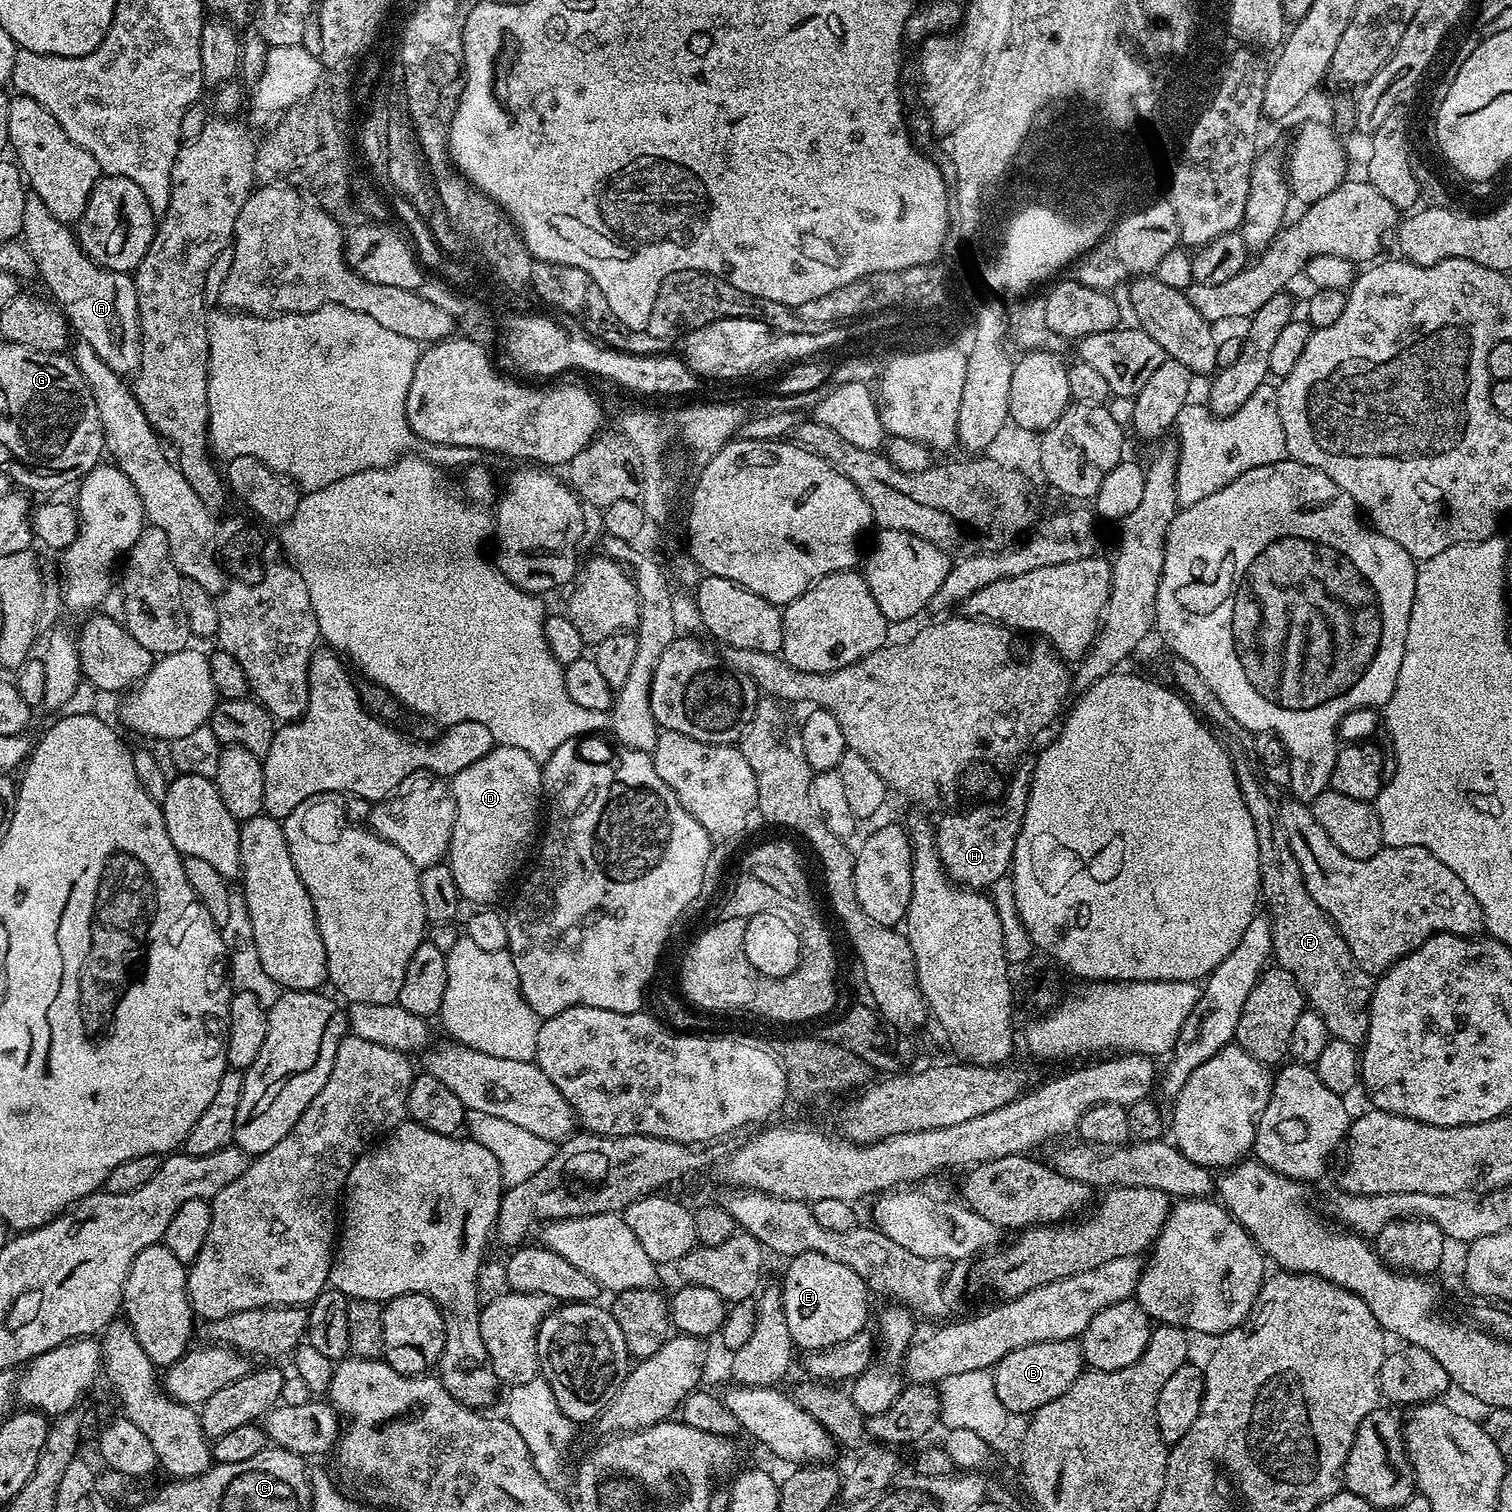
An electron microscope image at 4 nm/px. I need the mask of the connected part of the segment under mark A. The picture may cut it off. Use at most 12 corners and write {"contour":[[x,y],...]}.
{"contour":[[28,190],[22,243],[64,319],[119,376],[140,366],[135,279],[85,254]]}

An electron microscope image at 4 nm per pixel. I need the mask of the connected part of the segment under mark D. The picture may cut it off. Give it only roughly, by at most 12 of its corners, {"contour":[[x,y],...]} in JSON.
{"contour":[[493,746],[451,777],[446,862],[488,906],[528,856],[541,761]]}

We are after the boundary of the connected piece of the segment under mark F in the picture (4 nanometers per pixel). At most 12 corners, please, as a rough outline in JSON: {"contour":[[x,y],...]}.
{"contour":[[1226,747],[1258,838],[1275,963],[1363,1045],[1374,978],[1310,898],[1277,801]]}

